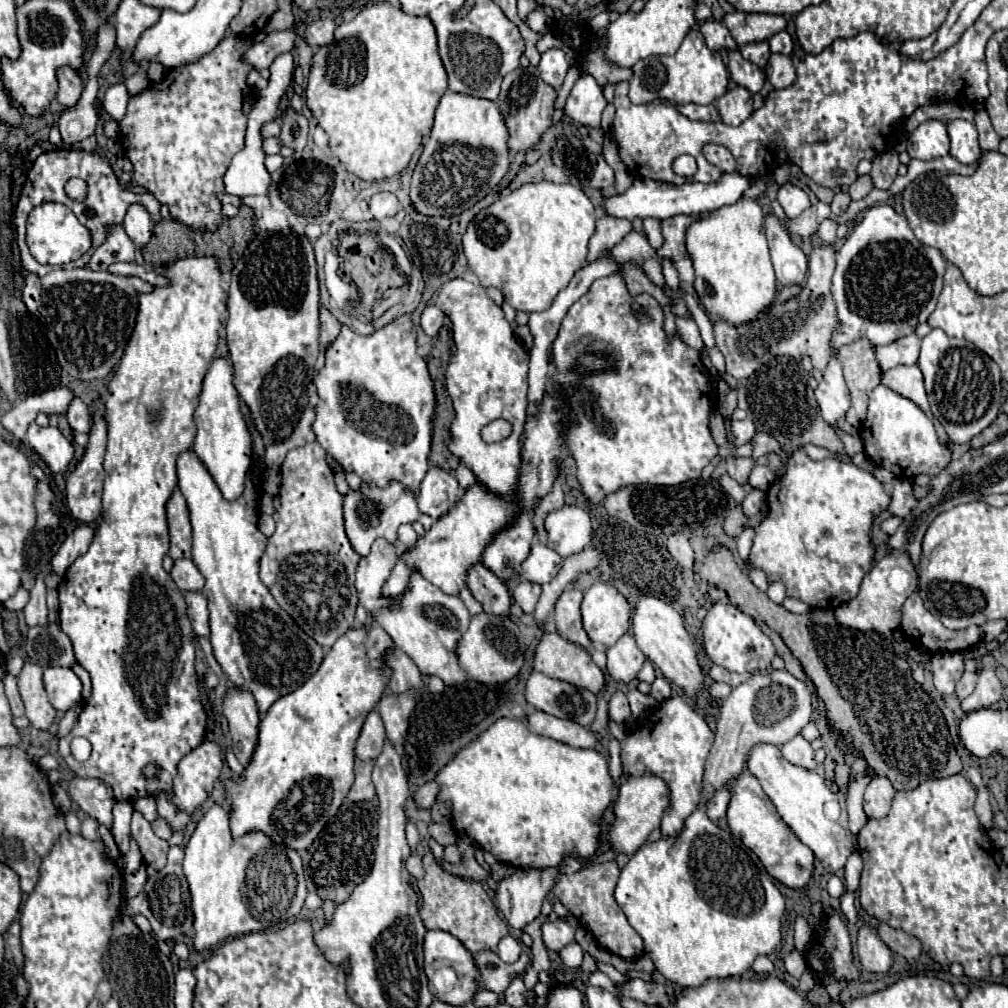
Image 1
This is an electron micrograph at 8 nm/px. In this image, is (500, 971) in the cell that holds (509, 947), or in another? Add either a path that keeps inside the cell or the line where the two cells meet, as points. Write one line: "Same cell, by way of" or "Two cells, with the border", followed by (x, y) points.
Two cells, with the border (497, 952), (504, 962), (514, 963), (519, 960), (521, 953), (525, 951)

